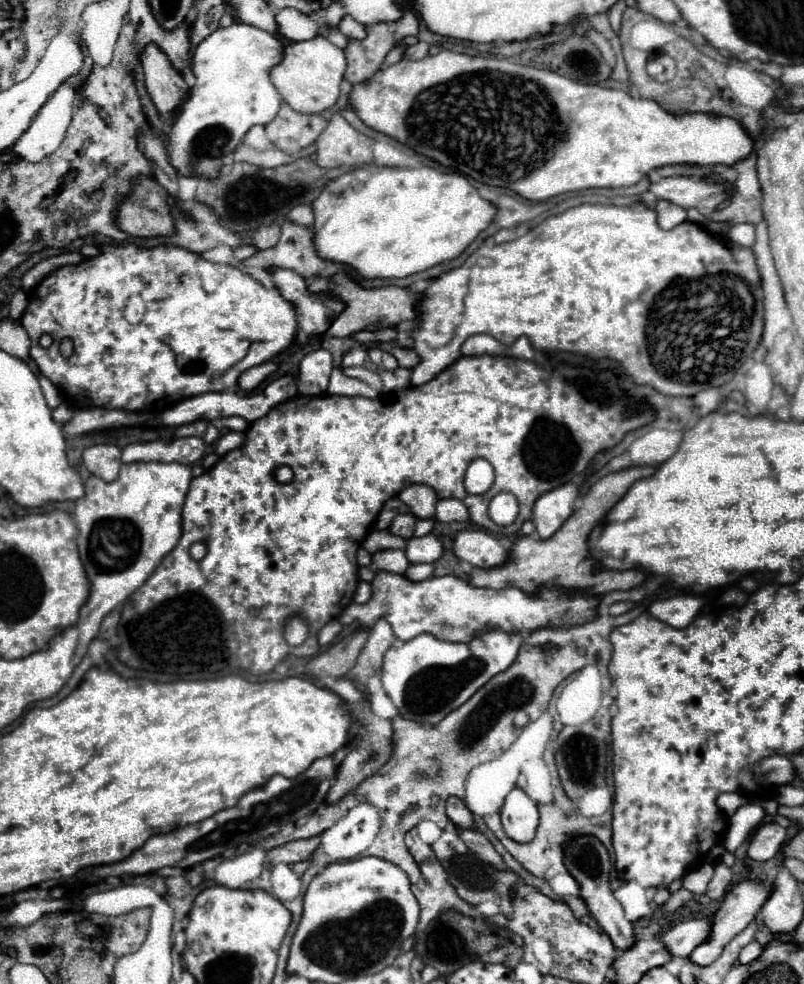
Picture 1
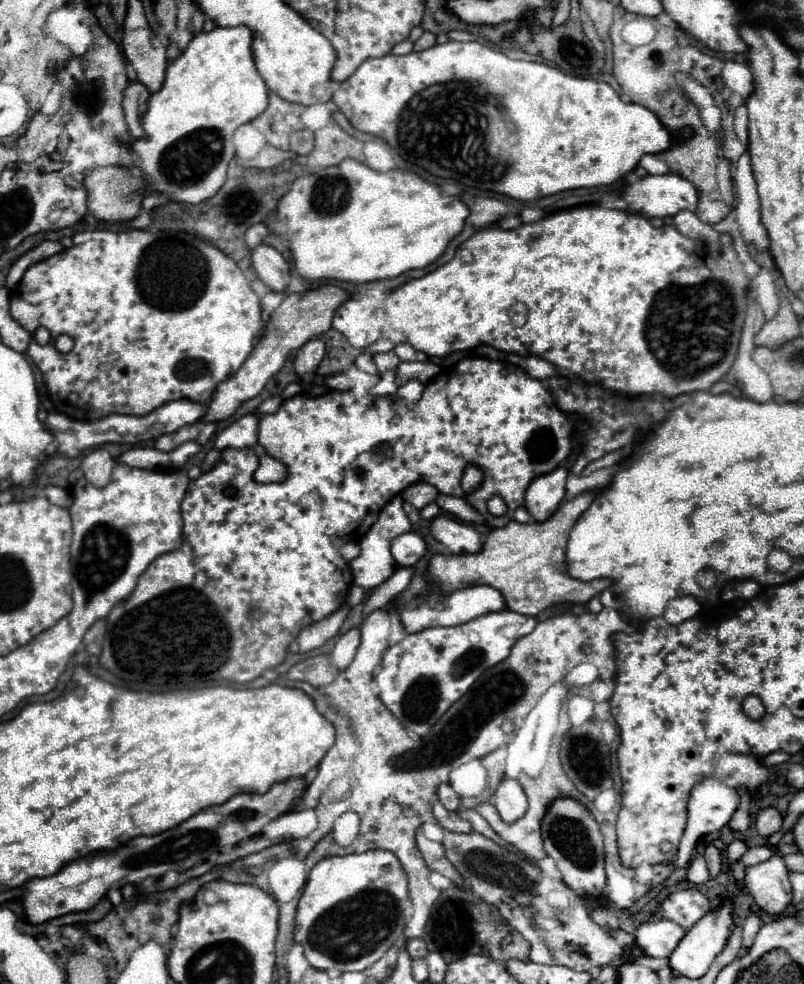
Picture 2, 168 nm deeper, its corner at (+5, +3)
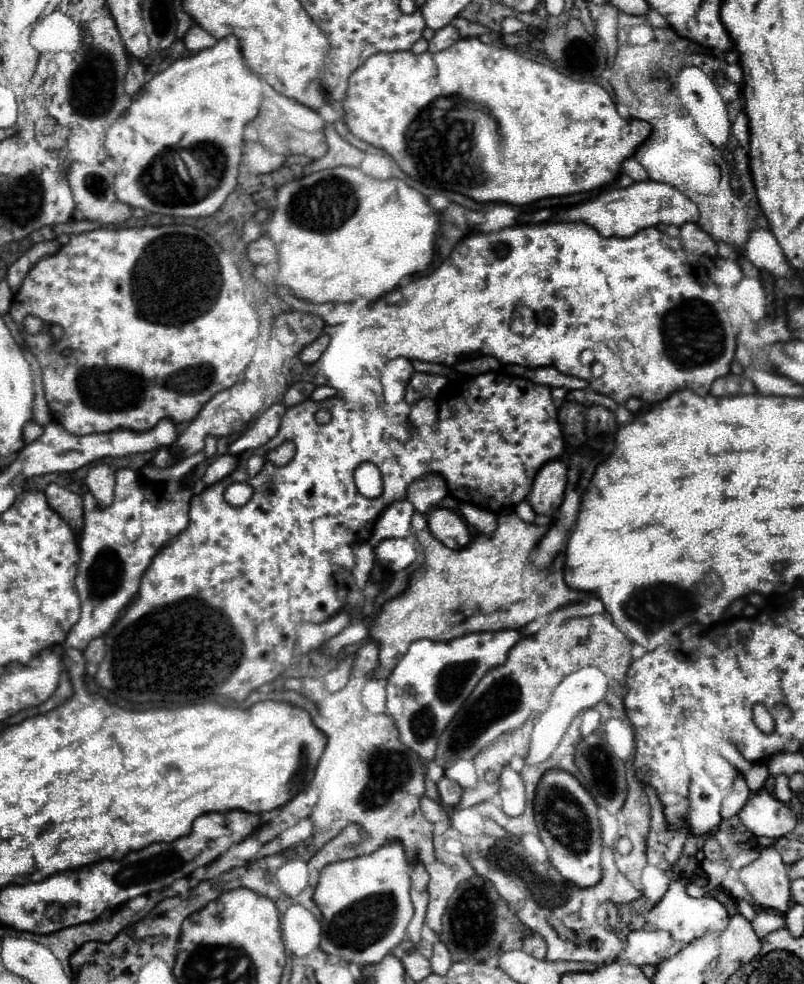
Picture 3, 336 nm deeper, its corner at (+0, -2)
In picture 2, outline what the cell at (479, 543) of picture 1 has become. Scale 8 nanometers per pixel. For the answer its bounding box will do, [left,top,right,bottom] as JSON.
[431,516,483,554]

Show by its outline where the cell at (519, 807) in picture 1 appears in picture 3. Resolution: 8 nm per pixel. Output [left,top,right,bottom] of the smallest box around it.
[500,767,526,817]

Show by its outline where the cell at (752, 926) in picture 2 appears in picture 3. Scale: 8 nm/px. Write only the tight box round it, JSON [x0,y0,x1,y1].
[752,911,786,939]

